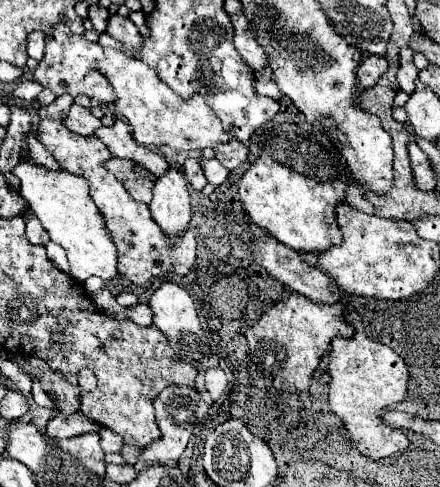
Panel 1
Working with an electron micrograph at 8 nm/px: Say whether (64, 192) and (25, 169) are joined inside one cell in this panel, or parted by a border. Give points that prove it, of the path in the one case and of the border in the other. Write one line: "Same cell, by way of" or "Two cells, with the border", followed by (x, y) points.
Same cell, by way of (41, 190)

